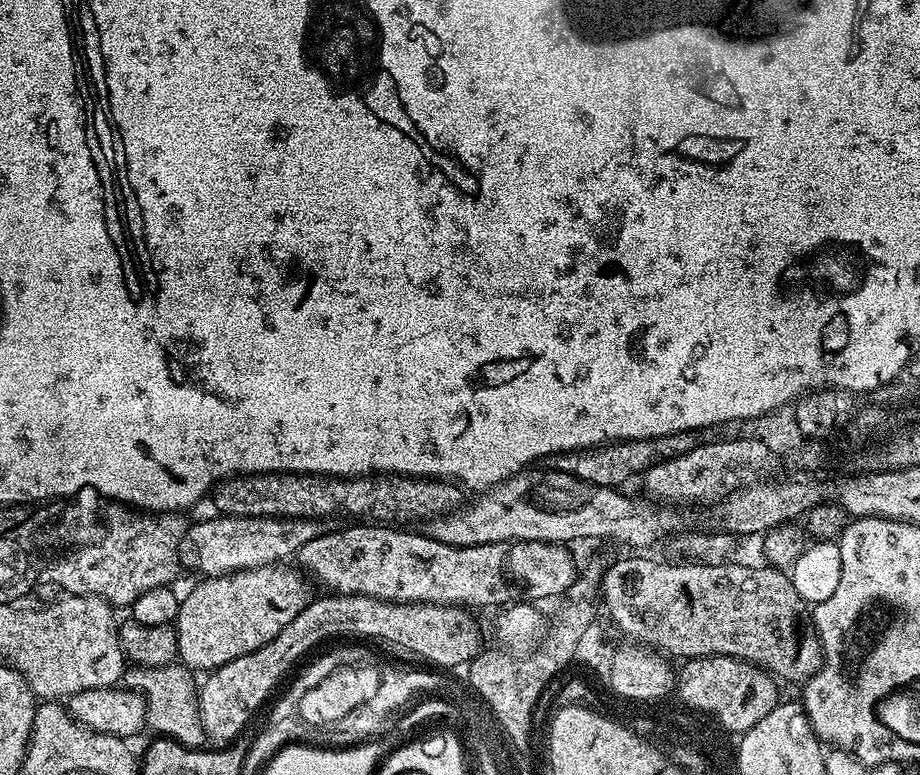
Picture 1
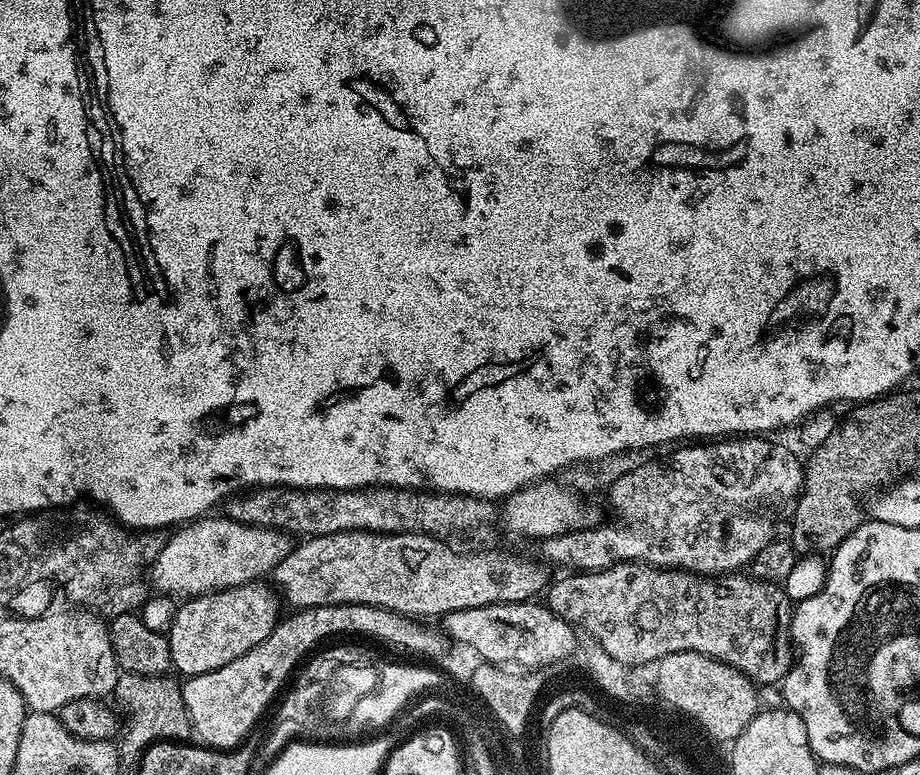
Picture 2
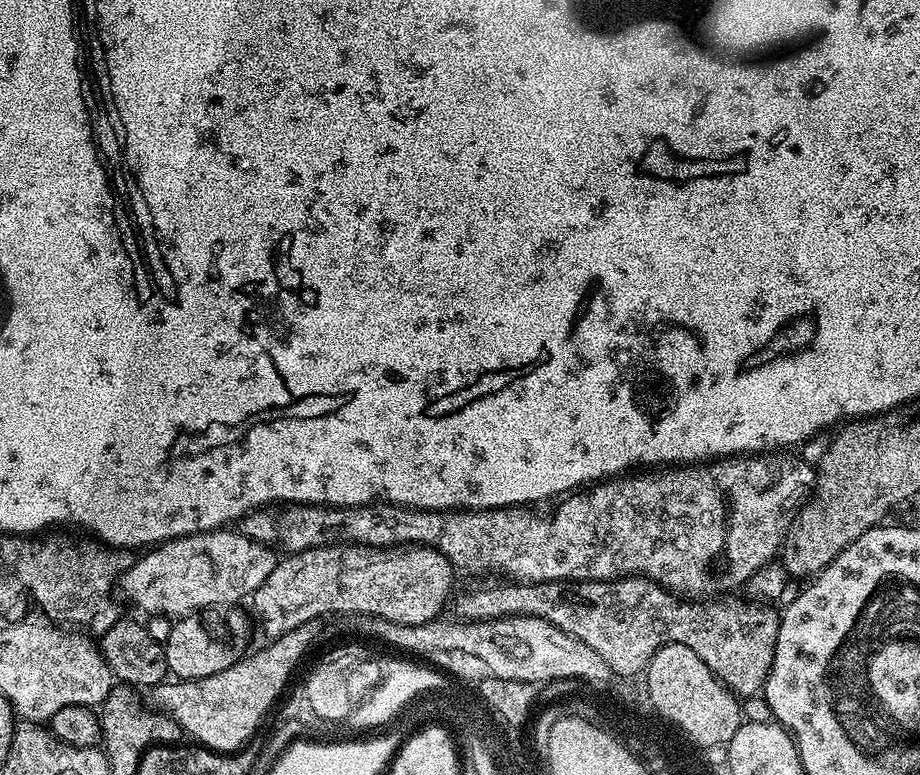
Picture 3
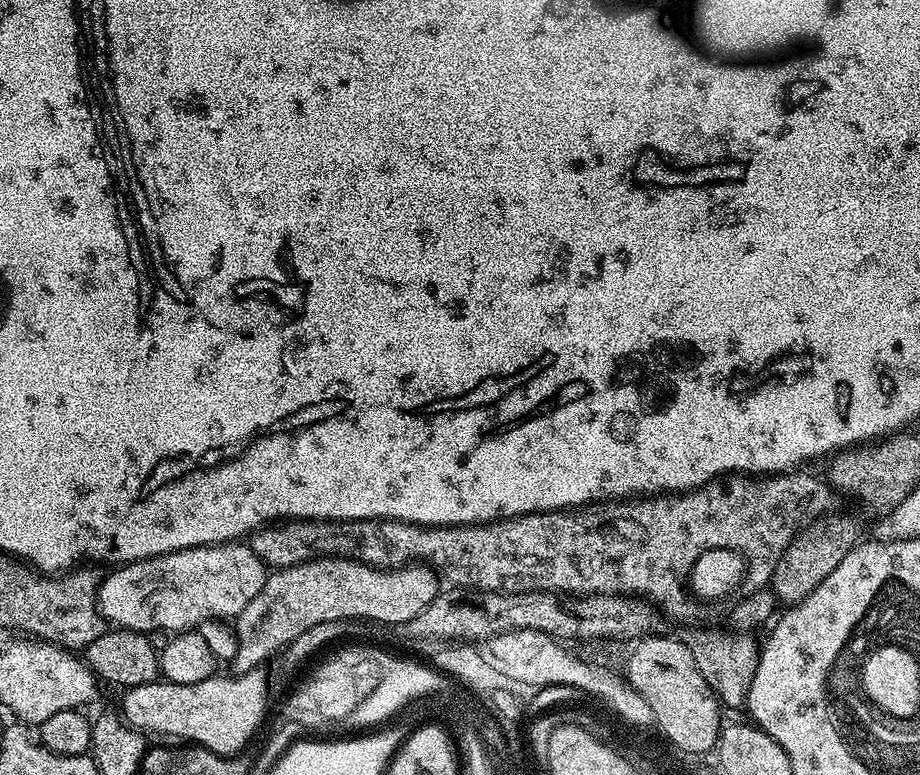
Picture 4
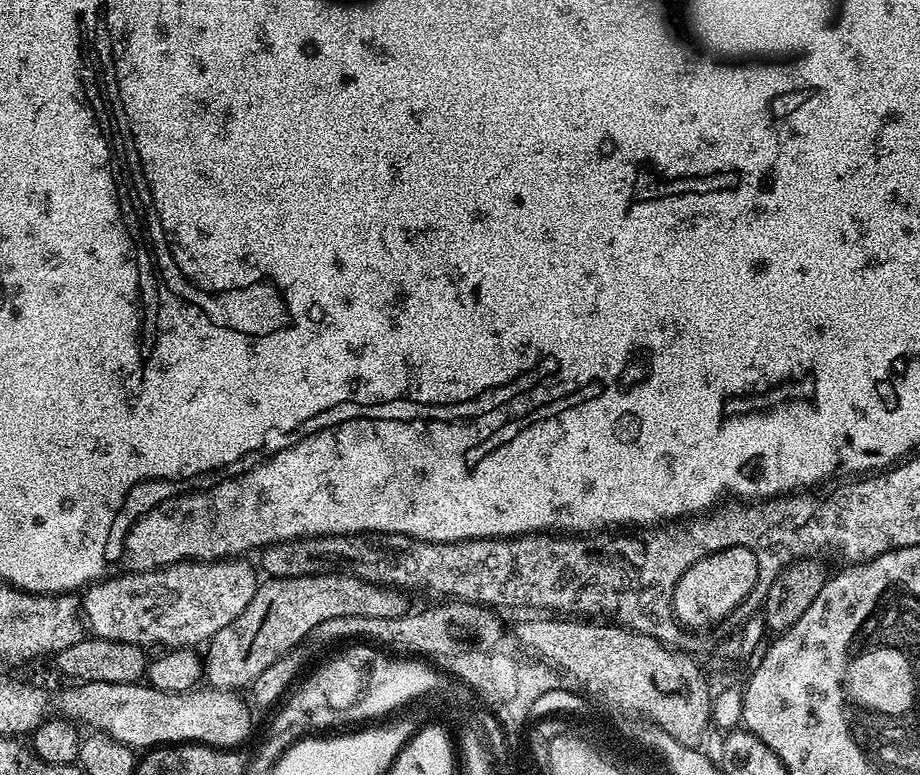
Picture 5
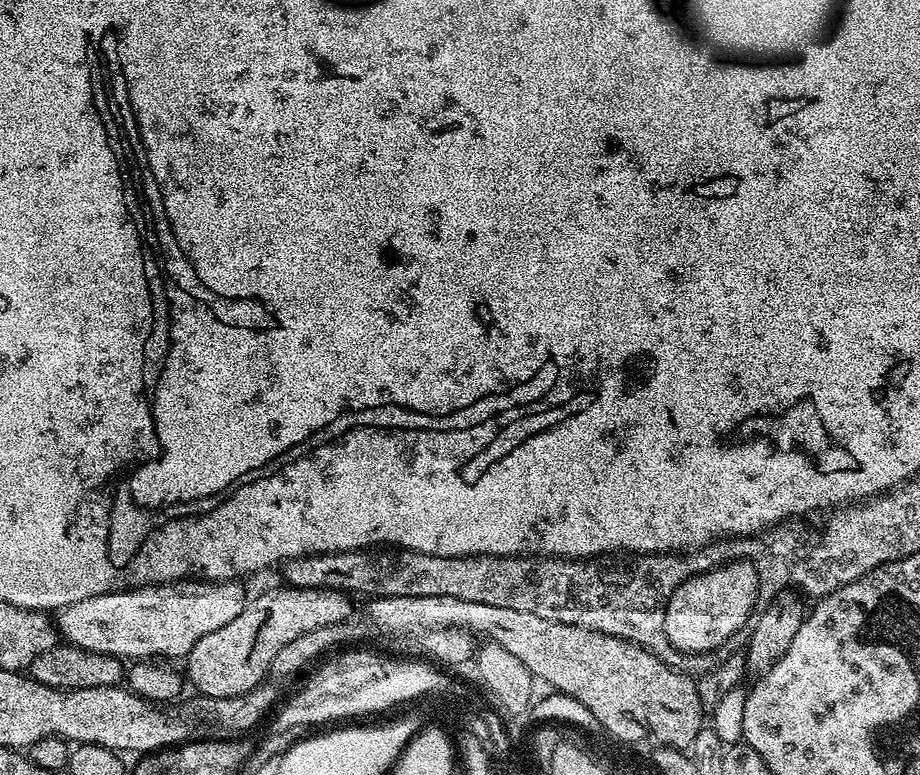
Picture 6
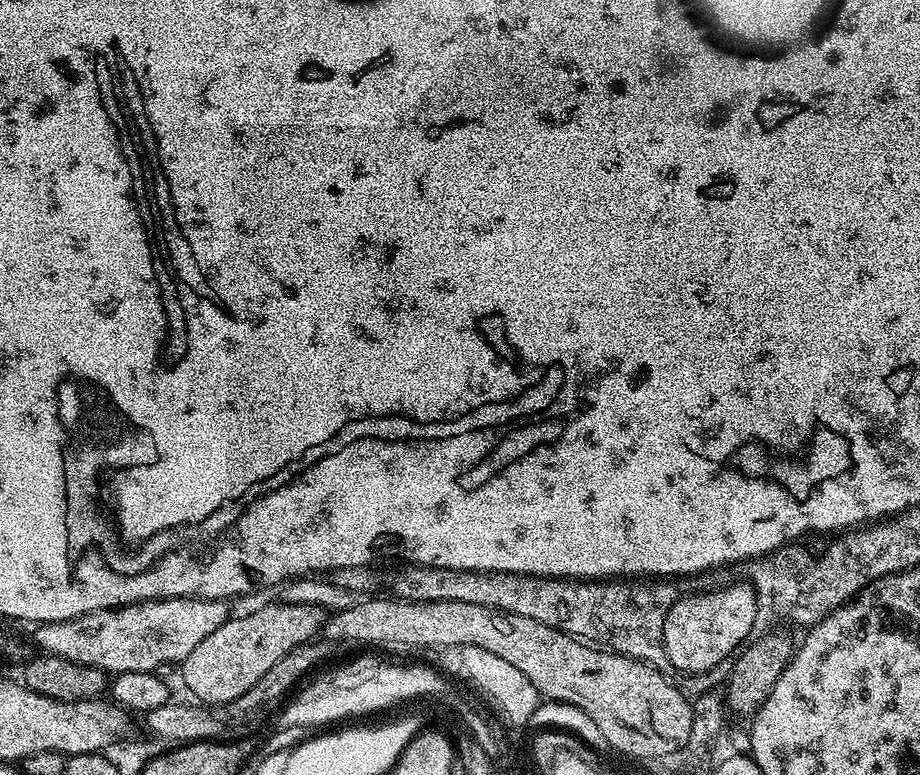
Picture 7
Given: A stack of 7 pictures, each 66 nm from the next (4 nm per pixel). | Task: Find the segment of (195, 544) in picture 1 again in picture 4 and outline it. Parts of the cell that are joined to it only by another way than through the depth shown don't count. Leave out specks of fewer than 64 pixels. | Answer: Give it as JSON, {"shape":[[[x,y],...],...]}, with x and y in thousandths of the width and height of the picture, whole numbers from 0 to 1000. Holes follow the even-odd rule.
{"shape":[[[249,699],[199,707],[185,715],[164,717],[162,723],[147,723],[143,728],[126,730],[118,738],[122,739],[110,747],[109,759],[104,763],[104,782],[118,806],[158,818],[195,818],[216,812],[222,808],[217,805],[224,804],[229,795],[248,801],[260,795],[267,782],[272,782],[272,772],[285,761],[292,734],[268,701]]]}

